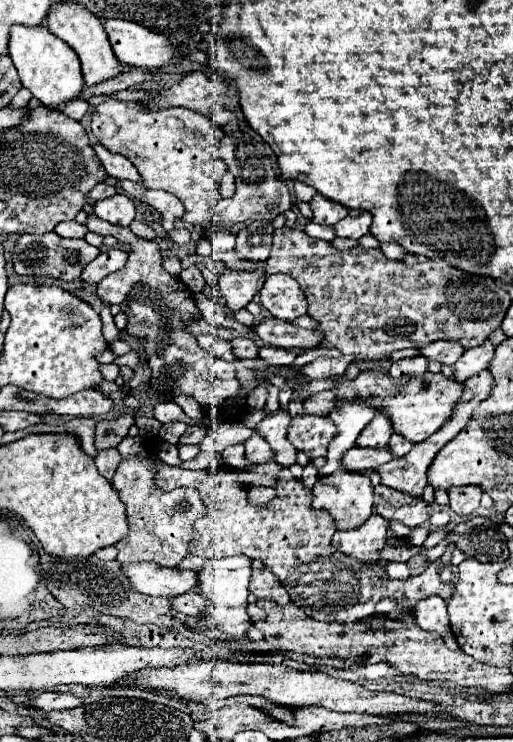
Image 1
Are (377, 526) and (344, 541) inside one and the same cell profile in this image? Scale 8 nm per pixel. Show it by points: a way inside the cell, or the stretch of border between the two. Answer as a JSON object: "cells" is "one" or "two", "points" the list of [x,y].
{"cells":"one","points":[[360,536]]}

